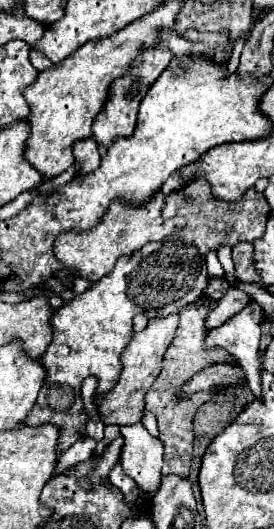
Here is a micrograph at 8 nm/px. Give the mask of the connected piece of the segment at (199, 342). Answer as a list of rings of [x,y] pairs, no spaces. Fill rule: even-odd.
[[[208,303],[208,305],[186,305],[180,309],[180,325],[176,329],[176,337],[170,343],[168,351],[164,353],[162,359],[162,371],[156,377],[156,381],[152,383],[150,391],[146,393],[146,409],[152,411],[156,415],[158,421],[158,439],[164,445],[164,465],[162,465],[162,477],[164,475],[180,475],[180,477],[188,477],[190,471],[190,461],[192,461],[192,441],[194,441],[194,433],[192,433],[192,417],[196,415],[198,407],[206,401],[212,399],[214,393],[210,391],[200,391],[194,393],[188,401],[182,399],[178,395],[180,387],[200,369],[214,365],[214,363],[222,363],[222,361],[232,361],[234,357],[228,355],[224,349],[210,349],[204,351],[204,339],[208,335],[208,329],[204,327],[206,323],[206,315],[210,313],[210,309],[214,309],[216,303]]]

